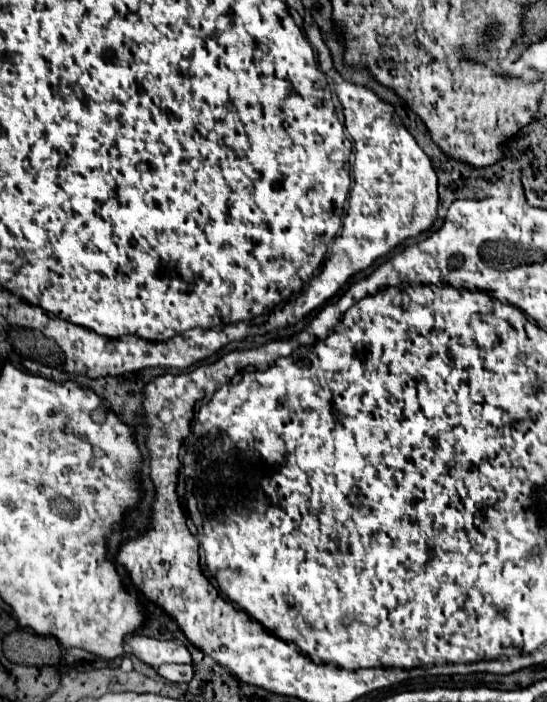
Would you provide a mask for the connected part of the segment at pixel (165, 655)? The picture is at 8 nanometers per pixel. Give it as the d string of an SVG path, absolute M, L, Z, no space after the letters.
M134 634L128 640L126 650L152 668L160 668L162 664L190 664L192 662L186 646L182 646L178 642L154 640L154 638L148 638L142 634Z

